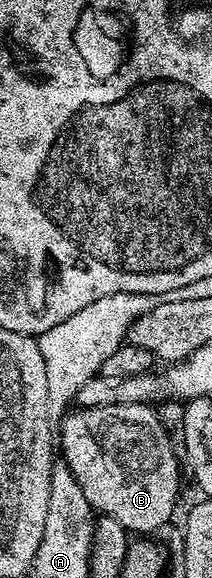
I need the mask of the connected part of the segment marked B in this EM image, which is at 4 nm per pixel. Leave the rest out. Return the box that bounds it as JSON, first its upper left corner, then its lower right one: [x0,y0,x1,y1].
[62,412,179,533]

